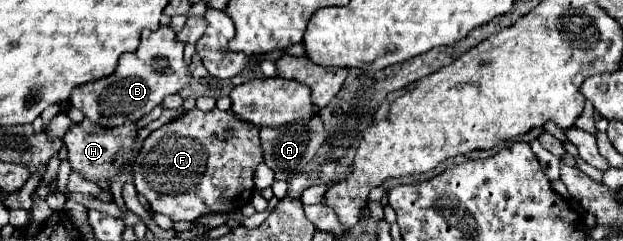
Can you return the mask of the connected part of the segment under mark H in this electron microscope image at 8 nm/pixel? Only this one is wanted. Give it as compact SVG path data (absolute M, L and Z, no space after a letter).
M85 119L83 123L77 123L77 125L73 125L67 131L65 137L63 137L63 141L65 141L67 149L69 149L67 157L69 157L71 169L77 171L77 173L81 173L85 179L97 183L99 179L109 181L111 177L115 177L121 171L127 155L133 149L135 137L137 137L135 123L125 123L123 127L105 129L105 127L99 127L99 125L91 123L89 119Z

